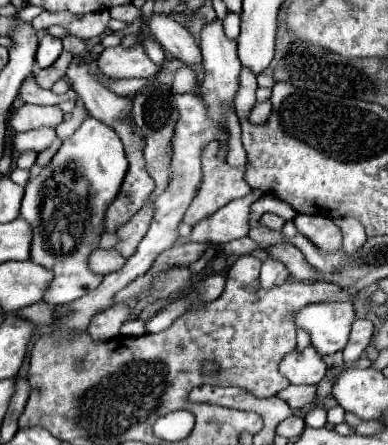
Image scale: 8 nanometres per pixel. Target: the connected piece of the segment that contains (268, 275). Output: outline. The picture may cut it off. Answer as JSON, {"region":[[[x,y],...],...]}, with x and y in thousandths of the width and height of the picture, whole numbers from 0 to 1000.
{"region":[[[691,573],[675,591],[675,613],[670,613],[670,640],[675,645],[711,645],[711,640],[727,640],[737,627],[747,622],[747,609],[737,604],[737,596],[706,578],[706,573]]]}

